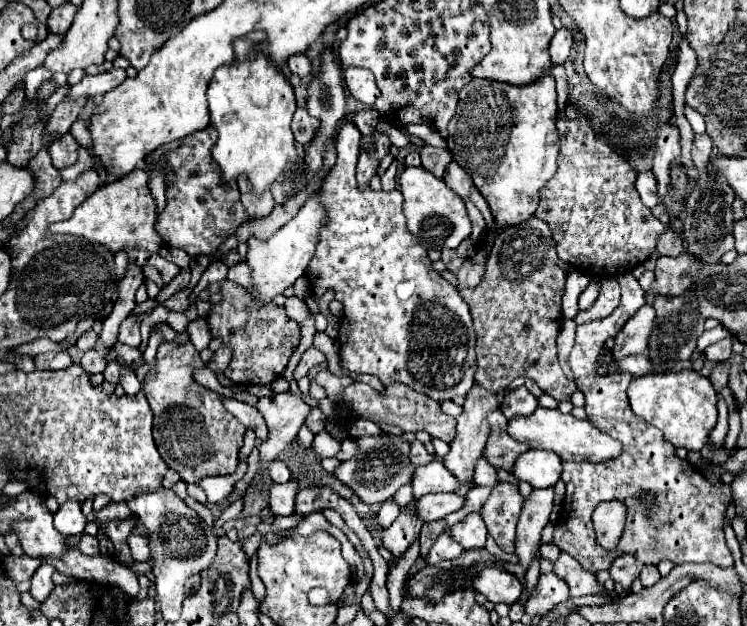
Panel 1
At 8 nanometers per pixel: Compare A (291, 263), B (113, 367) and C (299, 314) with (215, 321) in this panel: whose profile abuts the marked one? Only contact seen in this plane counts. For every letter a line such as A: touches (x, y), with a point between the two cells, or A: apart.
A: touches (254, 303)
B: apart
C: touches (290, 318)

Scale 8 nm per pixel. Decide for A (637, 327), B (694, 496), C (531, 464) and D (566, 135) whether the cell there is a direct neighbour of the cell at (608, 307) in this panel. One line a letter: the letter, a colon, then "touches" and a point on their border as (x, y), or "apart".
A: apart
B: touches (614, 309)
C: apart
D: touches (608, 276)

